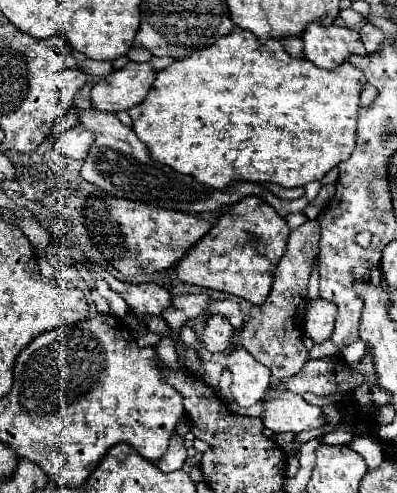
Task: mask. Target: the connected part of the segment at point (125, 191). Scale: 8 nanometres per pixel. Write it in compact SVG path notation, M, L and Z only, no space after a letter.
M77 110L77 112L81 116L81 124L95 134L95 142L81 166L81 176L111 196L149 202L161 208L171 208L171 210L181 210L181 212L211 214L217 210L227 210L231 204L245 198L247 194L255 194L255 196L261 196L265 202L269 202L283 218L287 214L303 212L305 206L309 204L305 196L297 200L281 200L275 194L271 194L265 186L243 182L243 180L231 182L231 186L227 186L225 190L213 190L205 184L199 184L189 174L179 174L173 168L155 162L149 150L143 146L143 142L139 142L139 138L133 134L133 130L123 126L113 112L99 112L99 110L89 110L89 112Z

